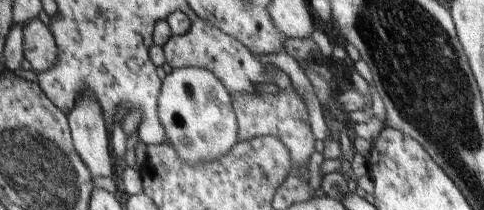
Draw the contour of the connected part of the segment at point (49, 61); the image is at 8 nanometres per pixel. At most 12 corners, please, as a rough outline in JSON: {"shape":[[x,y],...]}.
{"shape":[[49,23],[23,27],[25,59],[37,74],[58,60]]}

